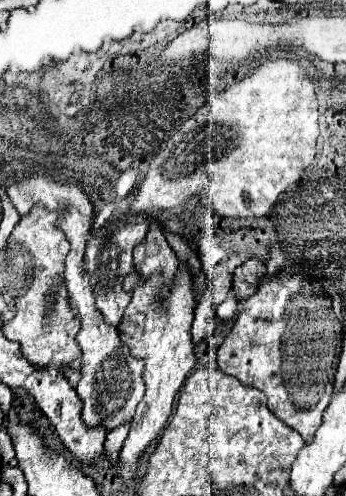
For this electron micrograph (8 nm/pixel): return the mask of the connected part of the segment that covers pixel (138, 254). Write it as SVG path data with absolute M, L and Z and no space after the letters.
M153 222L145 240L133 250L133 264L139 272L141 280L149 280L149 276L161 276L161 288L171 288L175 282L175 274L179 272L179 260L173 248L167 244L163 230Z

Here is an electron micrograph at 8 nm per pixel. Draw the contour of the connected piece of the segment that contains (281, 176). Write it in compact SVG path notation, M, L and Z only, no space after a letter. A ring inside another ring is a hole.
M269 60L225 92L211 94L203 108L169 138L165 148L151 160L133 196L135 204L131 210L141 210L141 214L151 210L175 212L181 204L187 204L187 200L201 196L205 198L205 206L221 218L263 216L275 204L277 196L295 184L301 172L311 164L319 136L317 120L315 86L305 68L291 60Z

